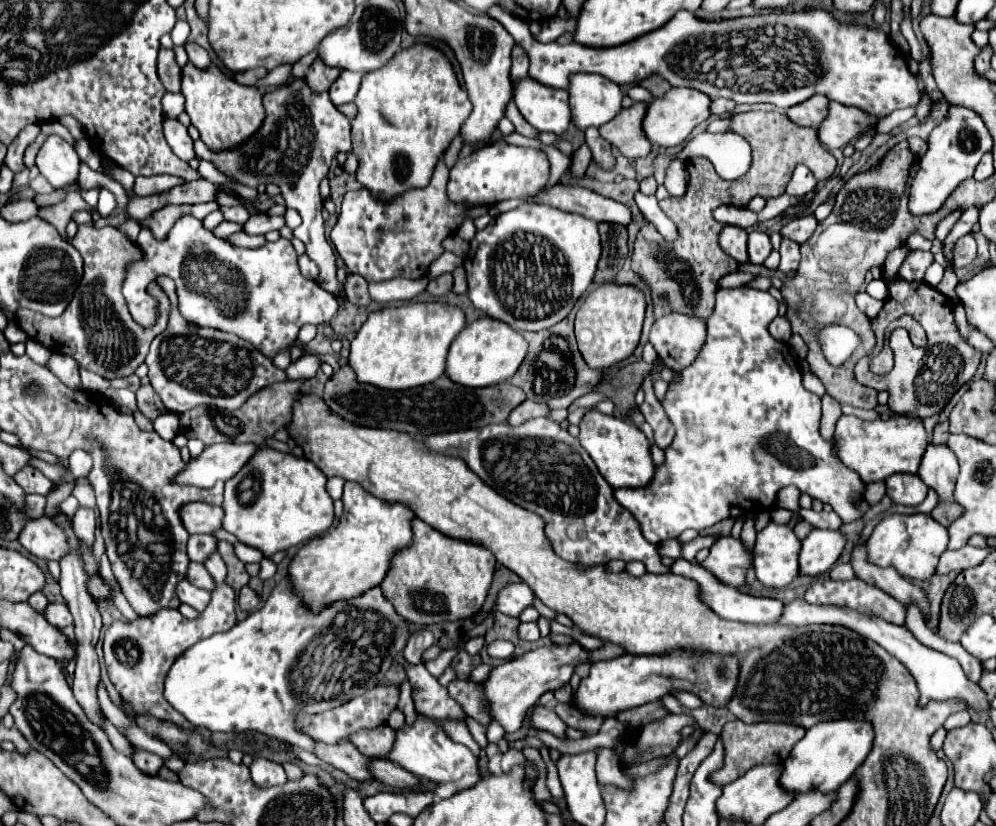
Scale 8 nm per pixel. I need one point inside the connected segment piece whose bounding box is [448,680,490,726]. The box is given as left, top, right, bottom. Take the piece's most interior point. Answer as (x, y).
(468, 695)

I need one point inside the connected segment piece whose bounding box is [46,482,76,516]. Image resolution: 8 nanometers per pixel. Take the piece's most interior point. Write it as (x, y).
(60, 493)

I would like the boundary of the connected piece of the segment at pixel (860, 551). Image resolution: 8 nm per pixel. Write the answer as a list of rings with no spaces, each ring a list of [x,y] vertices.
[[[858,540],[852,548],[852,568],[854,568],[854,574],[858,578],[862,578],[864,582],[872,584],[872,586],[878,586],[880,590],[888,592],[890,596],[894,596],[896,600],[900,600],[904,606],[908,606],[908,602],[916,602],[922,610],[922,614],[926,616],[928,614],[928,600],[924,596],[924,592],[908,582],[904,576],[900,576],[894,568],[880,568],[880,566],[874,566],[870,560],[868,560],[868,550],[866,550],[866,542]]]

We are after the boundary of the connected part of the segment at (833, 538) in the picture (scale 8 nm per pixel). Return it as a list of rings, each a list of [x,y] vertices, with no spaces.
[[[814,528],[804,540],[800,550],[800,576],[818,576],[832,568],[844,550],[844,536],[838,530]]]

